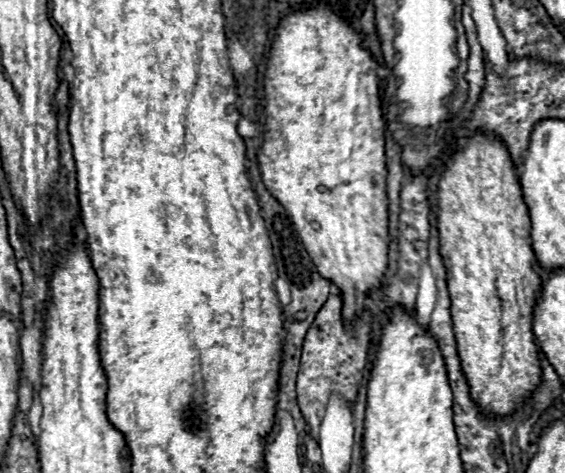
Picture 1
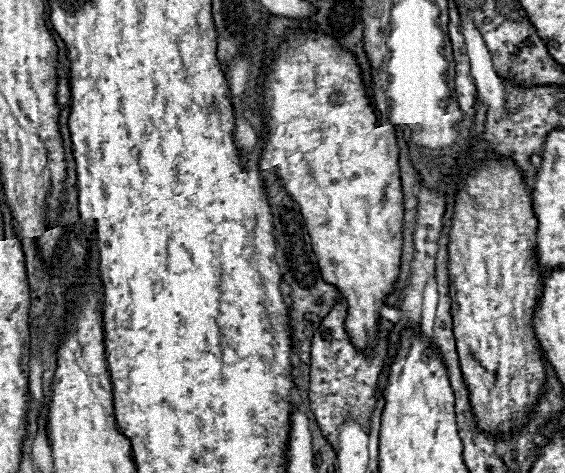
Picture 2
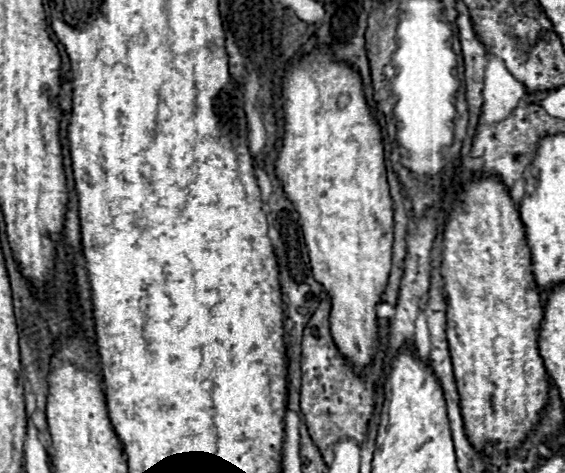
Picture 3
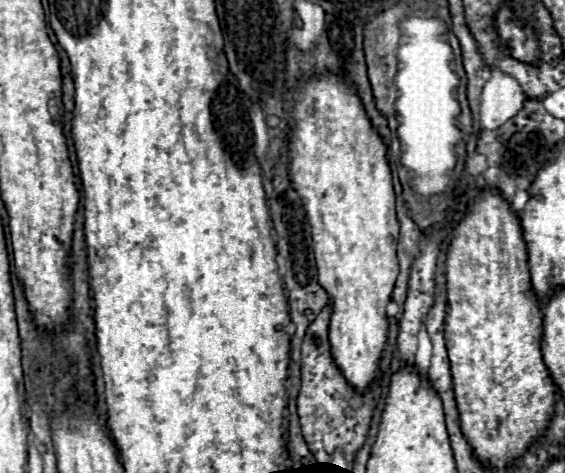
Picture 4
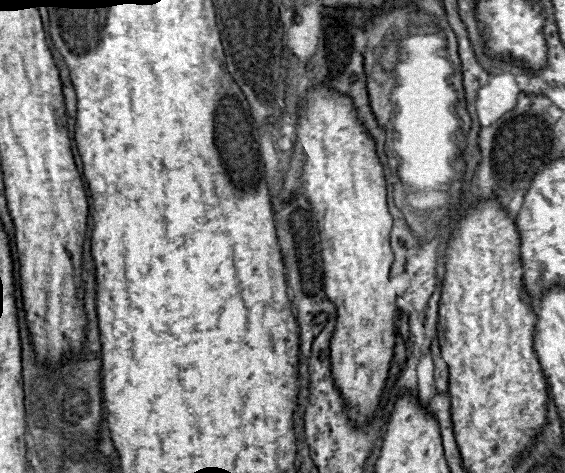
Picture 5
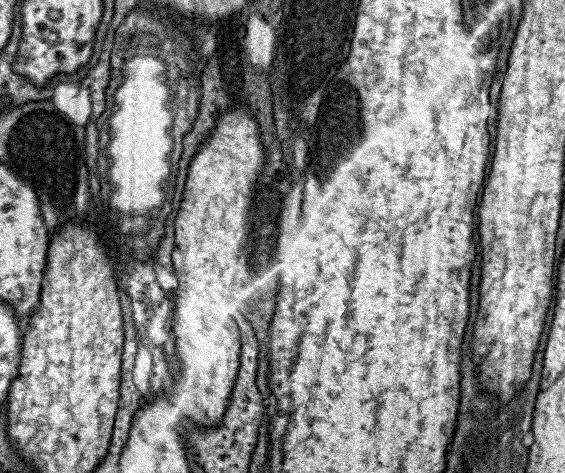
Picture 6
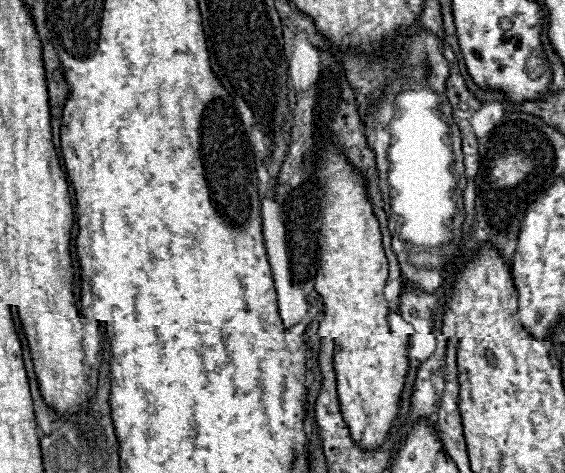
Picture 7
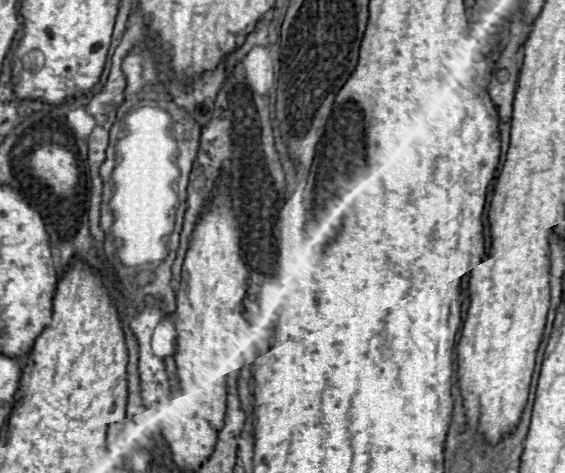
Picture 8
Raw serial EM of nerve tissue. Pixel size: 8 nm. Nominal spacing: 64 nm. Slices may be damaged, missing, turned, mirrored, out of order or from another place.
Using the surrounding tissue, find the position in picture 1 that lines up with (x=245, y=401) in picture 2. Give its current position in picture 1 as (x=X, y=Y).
(x=237, y=392)

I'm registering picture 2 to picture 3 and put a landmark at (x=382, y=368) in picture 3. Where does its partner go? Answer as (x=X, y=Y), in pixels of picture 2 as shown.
(x=391, y=368)

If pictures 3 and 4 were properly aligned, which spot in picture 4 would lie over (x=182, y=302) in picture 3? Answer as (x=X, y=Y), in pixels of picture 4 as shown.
(x=179, y=307)

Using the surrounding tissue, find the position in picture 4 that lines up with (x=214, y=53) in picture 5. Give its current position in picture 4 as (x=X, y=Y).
(x=211, y=45)

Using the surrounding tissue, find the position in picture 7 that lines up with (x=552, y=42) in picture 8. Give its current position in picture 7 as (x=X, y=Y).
(x=9, y=41)

